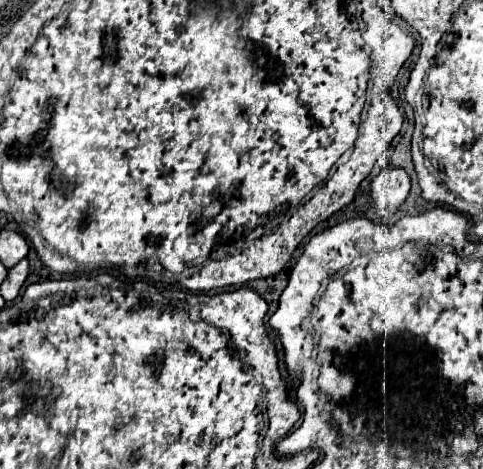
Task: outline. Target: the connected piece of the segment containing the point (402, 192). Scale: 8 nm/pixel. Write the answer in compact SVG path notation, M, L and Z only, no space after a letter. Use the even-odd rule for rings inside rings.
M388 166L373 178L369 192L378 214L386 220L404 202L410 192L410 176L396 166Z

